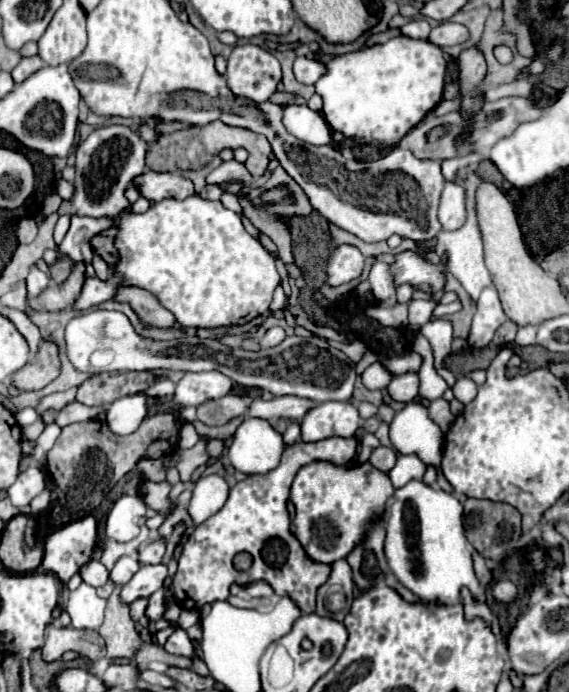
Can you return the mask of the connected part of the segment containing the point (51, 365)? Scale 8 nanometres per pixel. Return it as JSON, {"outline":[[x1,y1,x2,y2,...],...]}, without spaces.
{"outline":[[42,340,38,354,32,364,26,364,12,376,12,384,18,390,40,390,60,374,60,358,58,344,52,340]]}

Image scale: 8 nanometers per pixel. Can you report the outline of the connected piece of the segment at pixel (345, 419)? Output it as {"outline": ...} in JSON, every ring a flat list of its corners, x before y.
{"outline":[[324,402,314,406,302,420,302,442,318,442,330,436,352,438,360,428,360,414,348,402]]}

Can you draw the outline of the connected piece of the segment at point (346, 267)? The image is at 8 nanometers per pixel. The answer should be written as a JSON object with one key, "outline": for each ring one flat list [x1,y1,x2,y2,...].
{"outline":[[338,246,330,260,328,260,328,284,330,286,340,286,344,282,352,282,360,278,364,270,364,256,360,254,358,248,354,246]]}

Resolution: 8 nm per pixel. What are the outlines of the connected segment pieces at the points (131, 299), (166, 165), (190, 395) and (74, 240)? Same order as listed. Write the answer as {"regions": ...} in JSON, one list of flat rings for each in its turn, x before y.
{"regions":[[[118,286,116,302,126,302,132,306,136,316,142,324,148,328,172,328,176,324,176,318,170,310,166,310,148,290,136,288,136,286]],[[220,120,210,122,206,126,190,126,190,128,184,128,180,132,166,134,162,140,158,140,158,144,148,146,146,162,148,162,148,168,152,168,152,170,170,170,172,172,174,166,178,170,200,170,202,166,210,164,210,160,214,160,218,156,218,152,224,150,224,148,232,148,232,150,244,148,244,150,248,150,248,154,250,154,248,156,250,174,260,178,266,172,266,166,268,166,268,160,270,160,268,140,264,136,256,134,256,132,222,124]],[[186,372,178,384,174,402,180,406,200,406,208,398,230,394,232,380,220,372]],[[72,214,70,216,70,228,62,240,62,244,58,246,58,250,62,254,66,254,68,258,72,258,74,262,84,262,84,264,92,264,92,252,90,252,90,236,106,230,106,228,114,228,116,220,114,218,90,218,90,216,80,216,80,214]]]}

